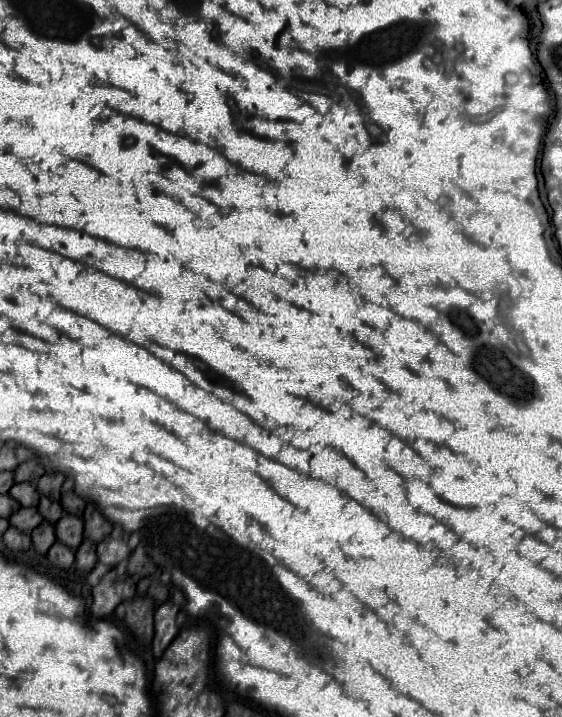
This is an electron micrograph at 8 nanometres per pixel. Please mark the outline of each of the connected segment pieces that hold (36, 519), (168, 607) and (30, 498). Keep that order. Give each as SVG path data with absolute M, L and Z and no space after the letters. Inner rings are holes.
M20 508L8 520L12 528L18 528L20 532L32 532L42 522L42 516L38 514L36 508Z
M166 602L164 606L158 606L158 610L154 612L154 640L152 640L152 654L158 660L164 650L168 648L168 644L174 640L176 636L176 616L178 616L180 608Z
M28 482L14 484L8 494L12 498L16 498L16 502L20 502L20 506L38 506L38 500L40 500L40 494L36 492L36 488Z

